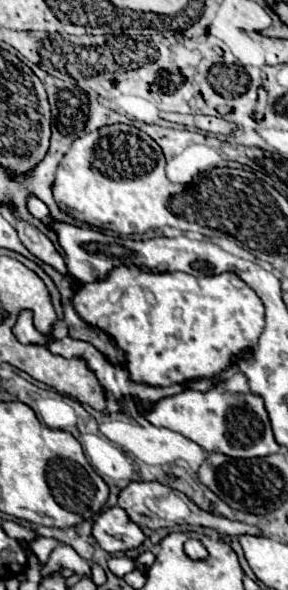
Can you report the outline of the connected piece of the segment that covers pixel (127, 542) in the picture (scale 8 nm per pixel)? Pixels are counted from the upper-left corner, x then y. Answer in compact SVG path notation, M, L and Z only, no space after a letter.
M111 507L97 517L93 525L93 537L101 549L111 555L131 551L145 541L139 525L135 525L121 507Z

